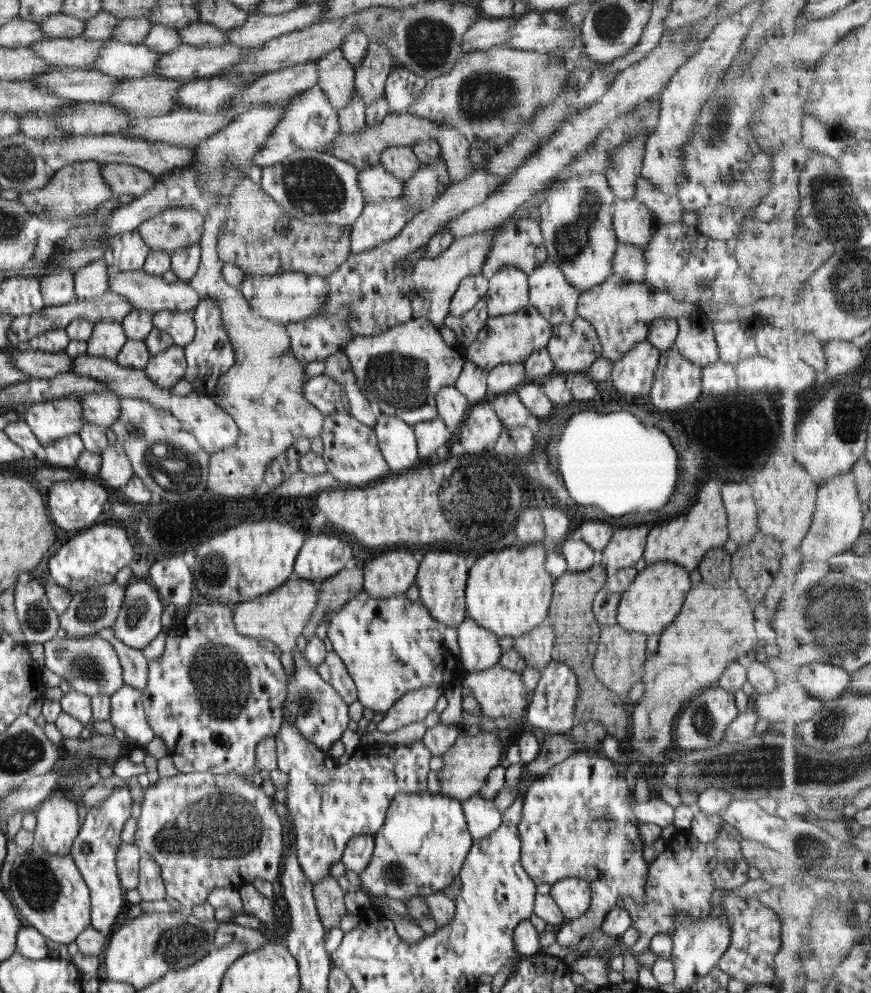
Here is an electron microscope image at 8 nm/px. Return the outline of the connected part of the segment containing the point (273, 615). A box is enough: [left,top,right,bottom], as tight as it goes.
[234,579,319,652]

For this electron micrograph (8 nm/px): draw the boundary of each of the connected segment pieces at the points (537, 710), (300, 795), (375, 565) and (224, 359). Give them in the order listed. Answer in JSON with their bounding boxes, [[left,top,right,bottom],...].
[[525,661,579,733],[275,724,432,884],[363,550,424,598],[183,299,235,396]]

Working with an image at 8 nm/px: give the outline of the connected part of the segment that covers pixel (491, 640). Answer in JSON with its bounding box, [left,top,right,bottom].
[457,617,502,672]

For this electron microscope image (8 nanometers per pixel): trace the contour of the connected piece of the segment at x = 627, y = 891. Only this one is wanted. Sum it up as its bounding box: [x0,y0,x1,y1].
[518,753,649,948]

